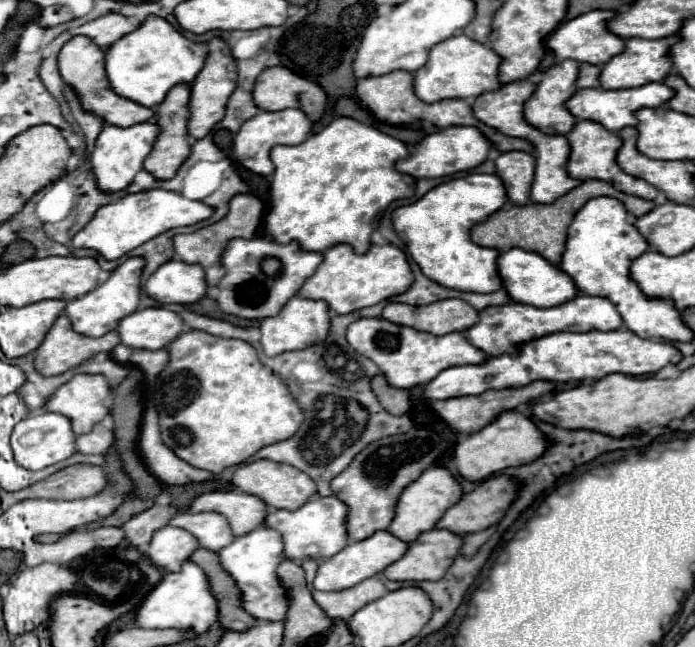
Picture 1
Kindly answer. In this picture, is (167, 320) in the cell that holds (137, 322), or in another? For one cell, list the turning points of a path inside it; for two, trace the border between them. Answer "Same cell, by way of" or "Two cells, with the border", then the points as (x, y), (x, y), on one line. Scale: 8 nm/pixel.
Same cell, by way of (162, 316)

